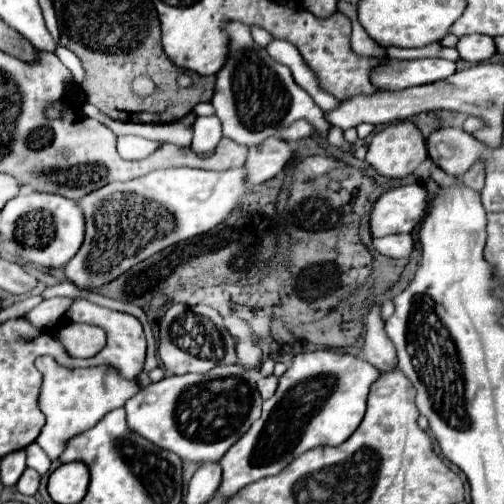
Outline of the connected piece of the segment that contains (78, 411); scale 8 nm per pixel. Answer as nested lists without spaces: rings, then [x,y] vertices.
[[[41,356],[37,358],[35,364],[43,372],[39,408],[47,416],[47,424],[43,426],[37,438],[37,444],[47,452],[51,460],[59,458],[69,438],[93,428],[107,412],[121,408],[139,390],[135,380],[125,380],[115,370],[109,370],[103,366],[67,370],[57,366],[57,362],[51,356]]]

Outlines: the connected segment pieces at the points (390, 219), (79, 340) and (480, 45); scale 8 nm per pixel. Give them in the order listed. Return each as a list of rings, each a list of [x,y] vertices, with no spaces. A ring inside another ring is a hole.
[[[423,184],[401,186],[385,192],[373,204],[369,216],[371,238],[411,232],[427,212],[427,190]]]
[[[63,324],[57,328],[57,340],[73,358],[91,358],[103,348],[103,330],[91,324]]]
[[[467,34],[467,36],[461,36],[455,48],[457,48],[461,60],[467,60],[467,62],[473,62],[473,64],[487,62],[495,54],[493,38],[485,36],[485,34]]]

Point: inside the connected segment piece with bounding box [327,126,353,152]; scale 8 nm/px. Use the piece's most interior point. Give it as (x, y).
(335, 137)

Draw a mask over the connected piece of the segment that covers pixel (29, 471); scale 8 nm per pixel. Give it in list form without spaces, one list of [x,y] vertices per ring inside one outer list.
[[[25,468],[25,472],[21,474],[19,482],[17,482],[17,490],[25,496],[33,496],[39,488],[39,474],[33,470],[33,468]]]

